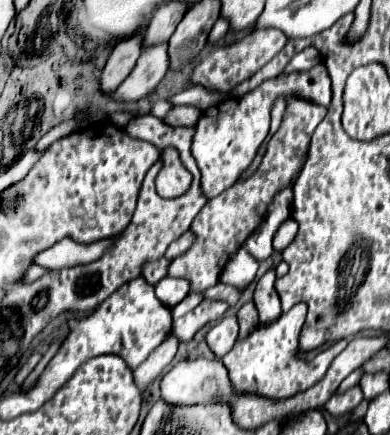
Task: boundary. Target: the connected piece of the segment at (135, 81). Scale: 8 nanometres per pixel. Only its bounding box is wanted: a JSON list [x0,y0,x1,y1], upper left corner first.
[114,42,168,102]

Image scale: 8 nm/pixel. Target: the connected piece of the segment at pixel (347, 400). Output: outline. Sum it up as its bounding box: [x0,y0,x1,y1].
[324,386,362,416]

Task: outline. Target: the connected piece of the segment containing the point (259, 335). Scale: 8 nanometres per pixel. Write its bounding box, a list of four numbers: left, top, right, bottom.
[222,302,344,400]

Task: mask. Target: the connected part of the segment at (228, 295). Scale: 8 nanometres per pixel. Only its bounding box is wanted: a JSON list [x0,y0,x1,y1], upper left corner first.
[206,282,242,306]

